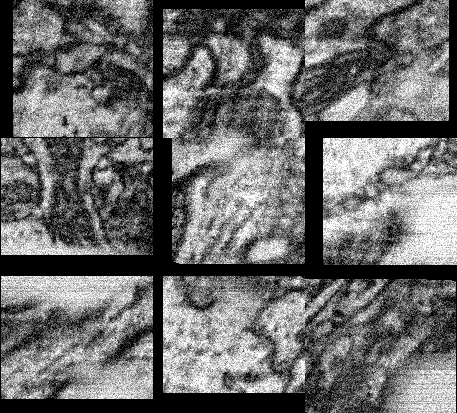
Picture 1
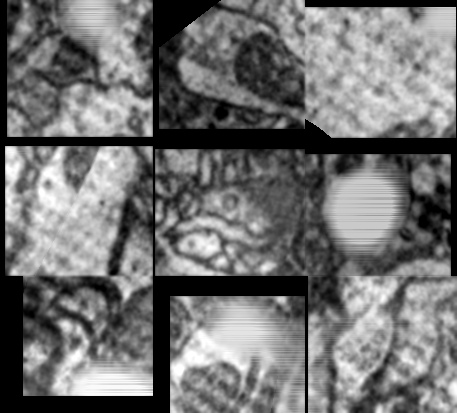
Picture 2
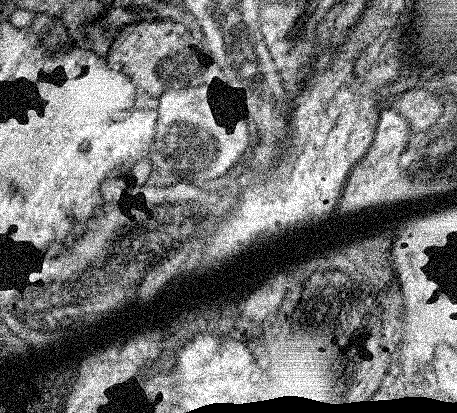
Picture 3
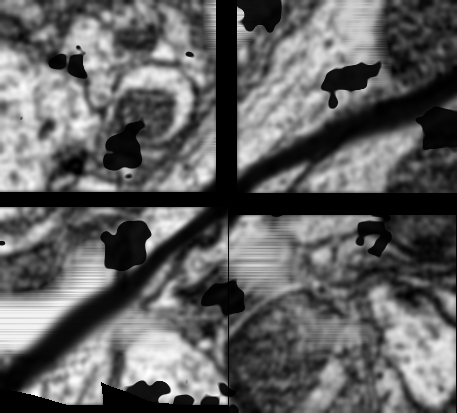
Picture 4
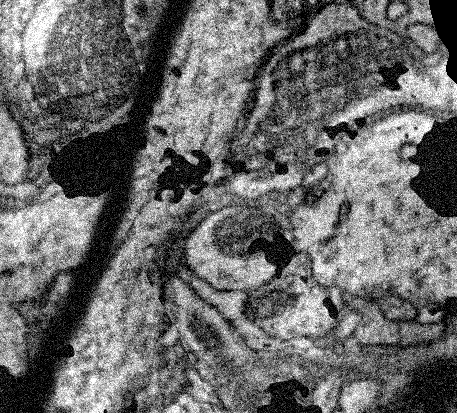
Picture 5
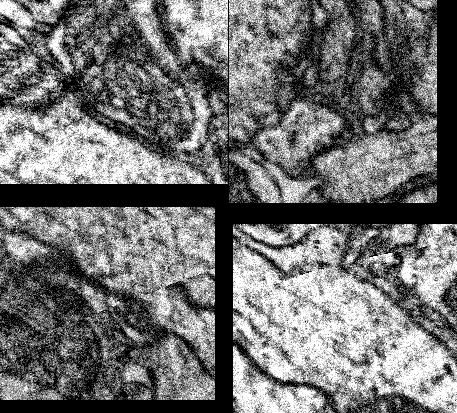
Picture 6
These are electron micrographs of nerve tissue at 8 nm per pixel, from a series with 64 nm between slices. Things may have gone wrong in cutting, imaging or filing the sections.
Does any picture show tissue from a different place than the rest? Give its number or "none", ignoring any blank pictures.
none

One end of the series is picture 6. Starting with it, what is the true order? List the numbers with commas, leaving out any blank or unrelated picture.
6, 4, 5, 3, 1, 2

